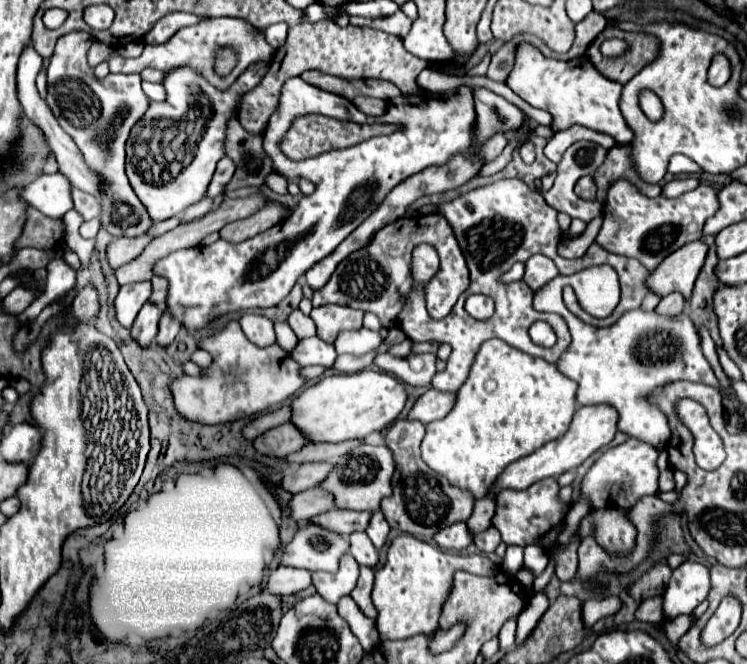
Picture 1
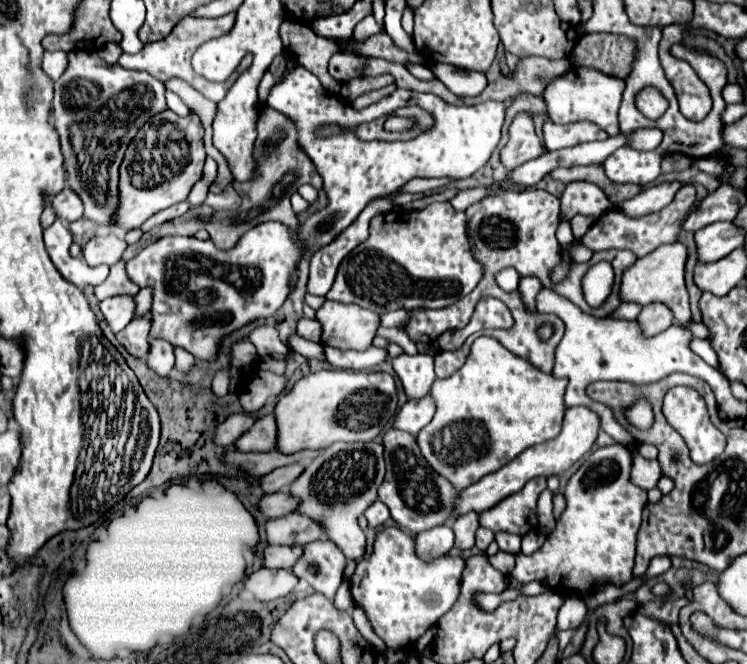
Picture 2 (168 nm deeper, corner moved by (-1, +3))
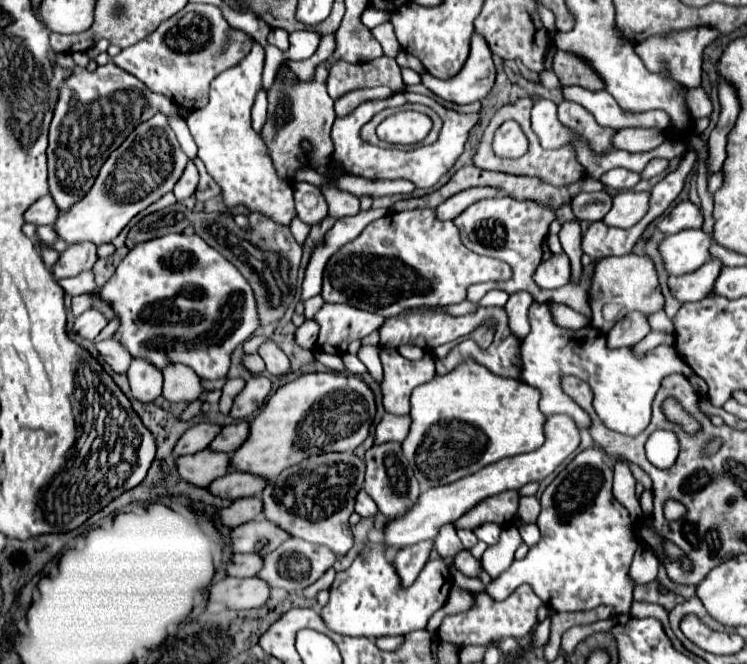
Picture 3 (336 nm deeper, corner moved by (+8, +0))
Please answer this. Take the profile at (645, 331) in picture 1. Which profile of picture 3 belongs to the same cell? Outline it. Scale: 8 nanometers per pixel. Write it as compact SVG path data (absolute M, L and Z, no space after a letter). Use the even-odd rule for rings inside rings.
M533 302L529 310L529 322L531 322L531 334L521 344L521 358L523 358L523 374L521 380L527 382L529 386L537 388L541 392L539 400L539 410L545 416L553 414L567 414L575 420L577 426L587 428L589 426L589 416L585 410L581 410L563 390L561 390L561 376L573 374L585 382L589 382L593 390L593 408L601 422L615 432L627 434L627 436L637 436L643 432L649 424L651 418L651 404L653 396L659 390L659 382L677 372L683 376L691 376L693 370L679 358L673 346L657 346L651 350L645 358L635 358L631 348L617 348L611 350L607 346L607 340L603 332L595 328L585 328L577 332L573 338L567 338L567 332L559 328L551 320L551 312L547 304Z

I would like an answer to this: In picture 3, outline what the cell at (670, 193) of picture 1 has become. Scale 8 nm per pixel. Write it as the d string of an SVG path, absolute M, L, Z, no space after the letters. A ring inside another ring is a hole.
M621 192L613 198L613 208L607 212L603 222L607 226L629 228L639 222L649 204L649 192Z

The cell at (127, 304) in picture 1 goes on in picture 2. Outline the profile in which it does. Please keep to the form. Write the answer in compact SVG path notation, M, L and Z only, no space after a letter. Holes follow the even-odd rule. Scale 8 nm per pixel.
M116 295L108 297L100 303L100 311L104 313L108 325L114 333L122 331L134 319L134 297L132 295Z

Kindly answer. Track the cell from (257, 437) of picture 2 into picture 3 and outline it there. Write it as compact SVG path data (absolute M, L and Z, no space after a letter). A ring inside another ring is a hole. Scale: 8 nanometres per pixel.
M247 422L223 426L221 432L217 434L217 438L213 438L213 442L209 444L209 448L215 450L215 452L231 454L231 452L235 452L235 450L245 442L247 430L249 430L249 424L247 424Z

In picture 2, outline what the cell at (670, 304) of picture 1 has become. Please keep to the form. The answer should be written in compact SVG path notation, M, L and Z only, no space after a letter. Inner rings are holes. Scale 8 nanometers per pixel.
M652 303L652 305L642 307L642 313L638 315L638 323L640 323L644 335L650 337L650 335L656 335L656 333L662 333L664 329L668 329L674 323L674 315L662 303Z

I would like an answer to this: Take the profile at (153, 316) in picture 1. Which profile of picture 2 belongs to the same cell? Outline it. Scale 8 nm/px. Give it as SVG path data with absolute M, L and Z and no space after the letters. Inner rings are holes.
M148 315L134 319L128 323L126 329L116 333L116 339L126 347L126 351L134 357L146 357L148 347L150 347L150 319Z

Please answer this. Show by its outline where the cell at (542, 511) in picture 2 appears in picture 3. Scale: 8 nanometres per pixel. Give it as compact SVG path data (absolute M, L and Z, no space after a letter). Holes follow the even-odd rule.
M523 524L519 526L519 534L523 538L523 542L527 546L535 546L535 542L539 542L539 528L537 524Z

